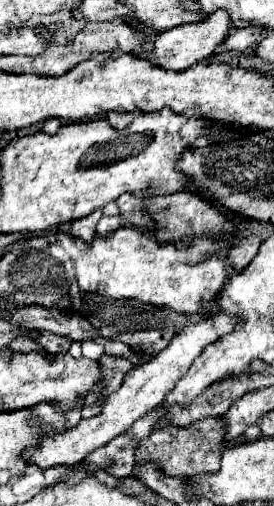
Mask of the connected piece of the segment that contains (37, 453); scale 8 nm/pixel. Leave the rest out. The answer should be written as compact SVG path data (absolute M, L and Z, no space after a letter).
M216 314L212 318L204 318L196 324L188 324L178 336L172 338L172 342L170 342L170 346L166 346L166 350L162 350L158 356L154 356L148 364L132 368L124 376L122 386L104 400L100 414L96 414L92 418L86 418L86 420L80 420L80 424L72 430L40 438L36 446L26 450L24 460L28 464L40 466L42 470L50 468L50 466L62 466L62 464L66 464L66 466L78 464L80 460L86 458L86 454L90 454L92 450L108 444L112 438L122 434L122 430L128 430L142 414L160 406L164 402L166 394L186 374L186 370L204 352L204 348L214 344L216 340L220 340L224 334L230 334L236 324L238 324L238 318L230 316L230 314Z

